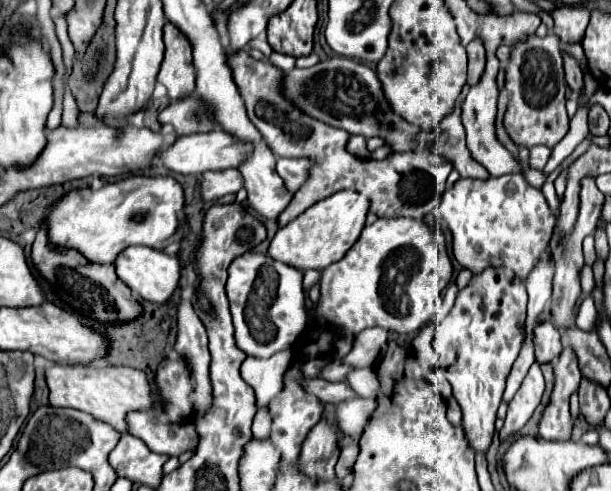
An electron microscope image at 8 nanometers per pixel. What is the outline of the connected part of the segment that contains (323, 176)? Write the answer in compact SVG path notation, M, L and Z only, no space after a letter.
M237 50L237 52L229 52L227 54L227 62L229 68L233 72L233 80L239 86L241 96L245 98L245 106L247 106L247 116L249 120L257 126L257 130L261 132L261 136L265 138L265 142L269 144L269 148L283 158L317 158L317 166L313 166L313 178L309 178L309 186L305 186L305 190L299 190L293 196L293 202L289 204L289 210L285 210L279 218L279 226L289 224L291 220L295 220L299 214L303 214L309 206L313 206L315 202L327 198L329 194L335 194L337 190L357 190L361 194L365 194L371 202L371 212L375 212L377 216L409 216L409 218L423 218L427 214L431 214L439 202L441 202L441 194L445 190L445 182L449 172L453 170L453 166L449 166L449 162L445 162L445 158L437 158L437 154L429 154L429 150L419 150L417 154L389 154L383 160L361 160L361 158L353 158L347 150L345 150L345 142L349 140L349 134L345 130L337 130L331 126L325 126L323 122L317 122L315 118L309 118L307 114L301 114L301 110L297 110L295 106L289 106L289 102L285 102L285 98L281 98L281 94L277 94L277 78L281 78L281 70L277 70L275 66L271 66L267 60L253 60L247 50Z

